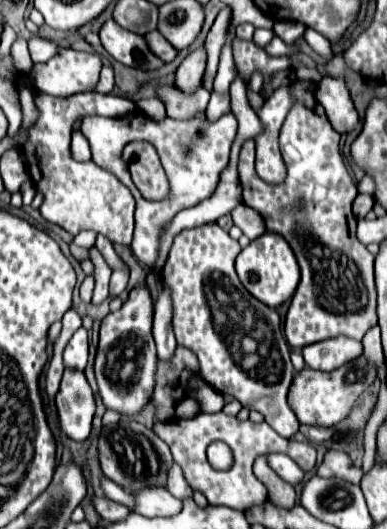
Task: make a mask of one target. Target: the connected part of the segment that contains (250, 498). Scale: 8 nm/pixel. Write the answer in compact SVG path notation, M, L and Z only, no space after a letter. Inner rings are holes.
M199 413L193 419L173 419L167 423L159 423L153 427L153 431L169 445L173 459L181 465L183 475L187 479L187 483L193 489L199 489L205 493L207 501L211 505L225 505L231 509L239 509L245 511L251 505L259 505L261 501L267 499L267 489L265 485L253 475L251 467L253 461L257 457L257 447L271 447L269 451L283 451L289 457L293 457L297 461L297 465L303 471L309 471L315 467L315 447L309 443L299 443L299 441L289 441L283 439L281 435L277 435L265 421L263 423L253 423L253 421L237 421L231 415L225 413ZM211 441L225 441L231 445L233 455L235 455L235 465L229 471L215 471L205 455L205 449Z

